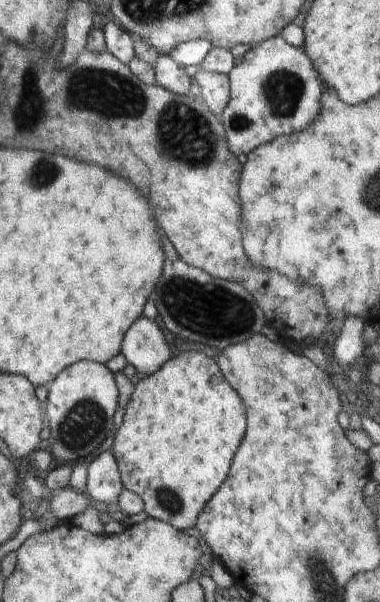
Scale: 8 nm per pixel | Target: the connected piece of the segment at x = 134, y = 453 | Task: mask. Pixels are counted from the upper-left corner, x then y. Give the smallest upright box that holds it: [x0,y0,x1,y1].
[112,352,246,531]

